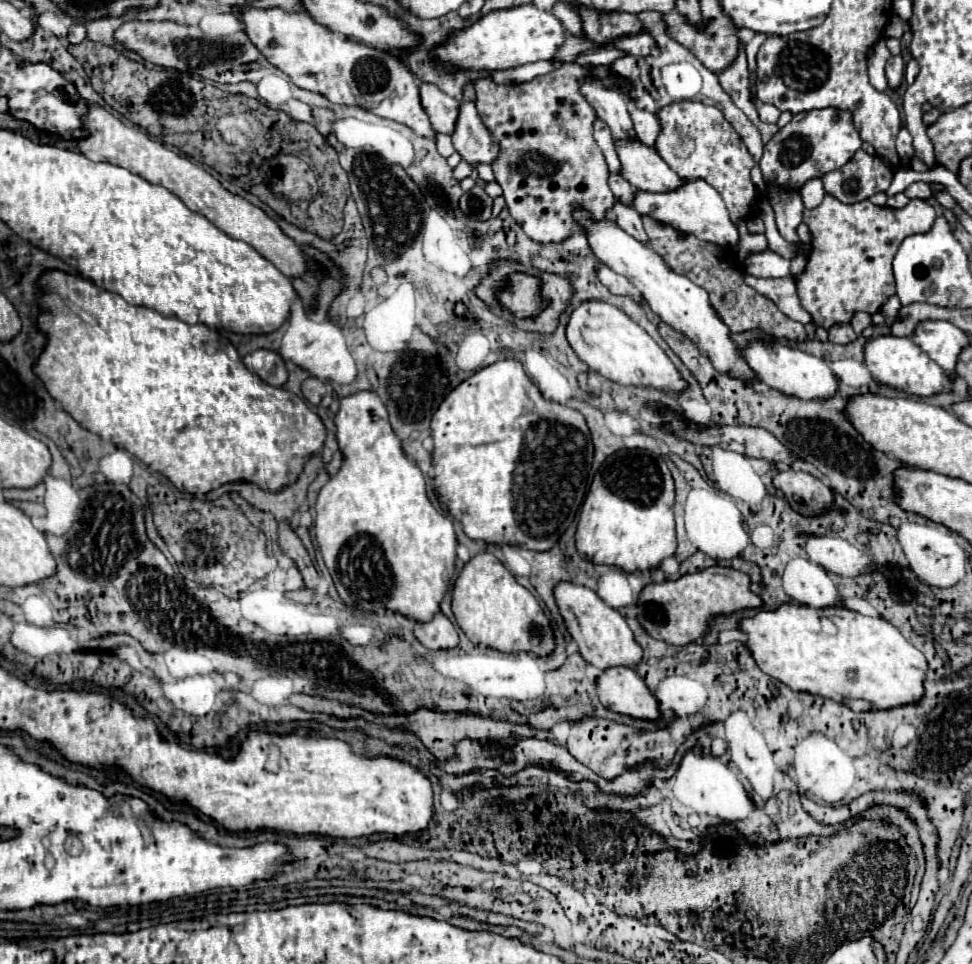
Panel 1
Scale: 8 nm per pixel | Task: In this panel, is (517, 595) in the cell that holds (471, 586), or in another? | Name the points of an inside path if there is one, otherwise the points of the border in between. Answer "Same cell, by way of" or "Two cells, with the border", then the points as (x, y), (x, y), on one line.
Same cell, by way of (519, 593)

